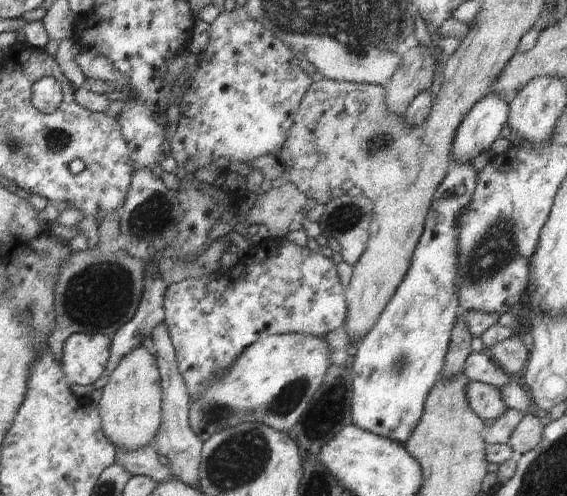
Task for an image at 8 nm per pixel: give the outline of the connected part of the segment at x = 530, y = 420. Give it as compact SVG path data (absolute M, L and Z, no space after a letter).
M524 414L508 442L517 457L534 450L540 444L544 425L545 422L541 416Z

